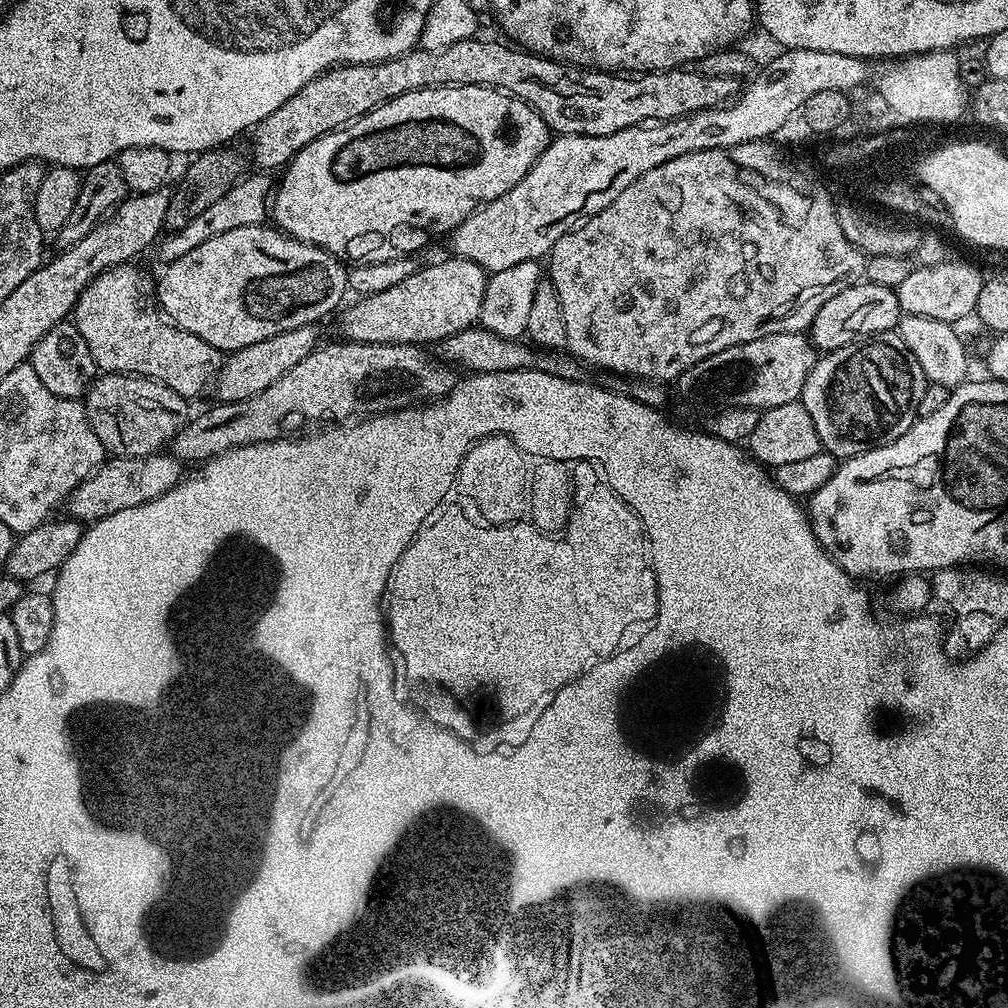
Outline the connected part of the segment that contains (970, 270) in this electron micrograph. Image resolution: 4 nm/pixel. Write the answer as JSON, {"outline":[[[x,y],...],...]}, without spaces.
{"outline":[[[948,258],[943,264],[932,265],[930,268],[913,267],[912,272],[906,274],[904,281],[895,290],[903,315],[922,315],[955,325],[956,320],[963,316],[971,317],[975,313],[978,294],[984,281],[985,277],[980,276],[974,265],[967,264],[964,260]]]}

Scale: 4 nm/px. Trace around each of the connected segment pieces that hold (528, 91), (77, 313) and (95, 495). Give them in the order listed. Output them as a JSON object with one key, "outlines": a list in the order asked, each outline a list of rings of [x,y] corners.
{"outlines":[[[[473,38],[463,40],[454,46],[450,46],[441,52],[425,52],[423,50],[413,50],[407,56],[399,56],[393,60],[383,60],[380,64],[346,64],[329,69],[327,72],[315,76],[309,84],[302,86],[302,90],[298,90],[298,94],[294,94],[282,106],[278,106],[278,110],[274,110],[274,114],[265,116],[263,120],[257,123],[252,136],[252,156],[261,164],[261,169],[272,170],[268,168],[283,169],[288,161],[296,155],[297,152],[308,147],[310,142],[314,142],[320,136],[324,136],[327,132],[335,132],[338,128],[343,128],[345,124],[350,124],[354,120],[360,119],[366,113],[375,110],[379,104],[385,100],[393,100],[407,92],[417,92],[423,88],[447,88],[449,86],[459,86],[461,84],[473,84],[474,86],[482,86],[483,88],[494,88],[498,92],[507,92],[508,95],[516,97],[517,100],[523,100],[534,109],[537,114],[544,119],[548,124],[549,129],[553,133],[561,136],[601,136],[602,134],[614,134],[618,130],[626,130],[637,126],[647,125],[649,122],[663,122],[665,120],[676,120],[680,116],[693,116],[695,112],[702,112],[707,108],[719,108],[727,105],[729,101],[737,95],[737,81],[730,78],[714,78],[713,76],[704,76],[699,70],[669,70],[667,72],[645,72],[643,74],[628,75],[628,74],[613,74],[603,70],[589,70],[586,68],[577,68],[571,64],[561,64],[558,60],[549,60],[547,56],[537,56],[535,52],[526,52],[516,46],[509,46],[507,43],[495,44],[492,40],[480,40],[481,38]]],[[[135,263],[120,264],[117,268],[98,274],[82,290],[74,309],[74,323],[82,338],[86,338],[86,346],[90,346],[90,354],[94,358],[97,369],[104,372],[127,372],[133,376],[148,376],[151,380],[170,386],[185,398],[196,396],[204,387],[211,385],[224,365],[225,357],[219,348],[210,346],[210,342],[202,342],[194,334],[177,328],[158,311],[158,301],[154,295],[154,280],[147,276]]],[[[164,452],[148,456],[111,457],[75,488],[66,502],[67,513],[81,523],[96,523],[119,510],[144,505],[167,495],[183,479],[182,470],[183,461]]]]}

